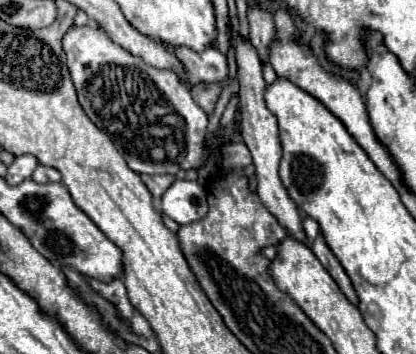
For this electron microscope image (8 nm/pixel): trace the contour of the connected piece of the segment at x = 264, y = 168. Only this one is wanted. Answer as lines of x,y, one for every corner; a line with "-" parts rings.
242,38
232,40
232,44
236,46
236,62
238,62
238,82
240,82
240,110
242,110
242,138
244,144
248,146
254,166
256,166
256,176
258,176
258,196
262,200
262,204
270,210
270,214
274,214
274,218
280,222
282,228
288,230
288,236
298,240
298,242
306,242
306,232
302,228
302,220
298,214
298,206
294,204
294,200
288,196
280,176
278,176
278,164
282,158
282,146
280,146
280,138
278,138
278,124
274,114
266,108
264,102
264,92
266,92
266,82
262,78
262,62
254,50
254,46
250,42
244,42

